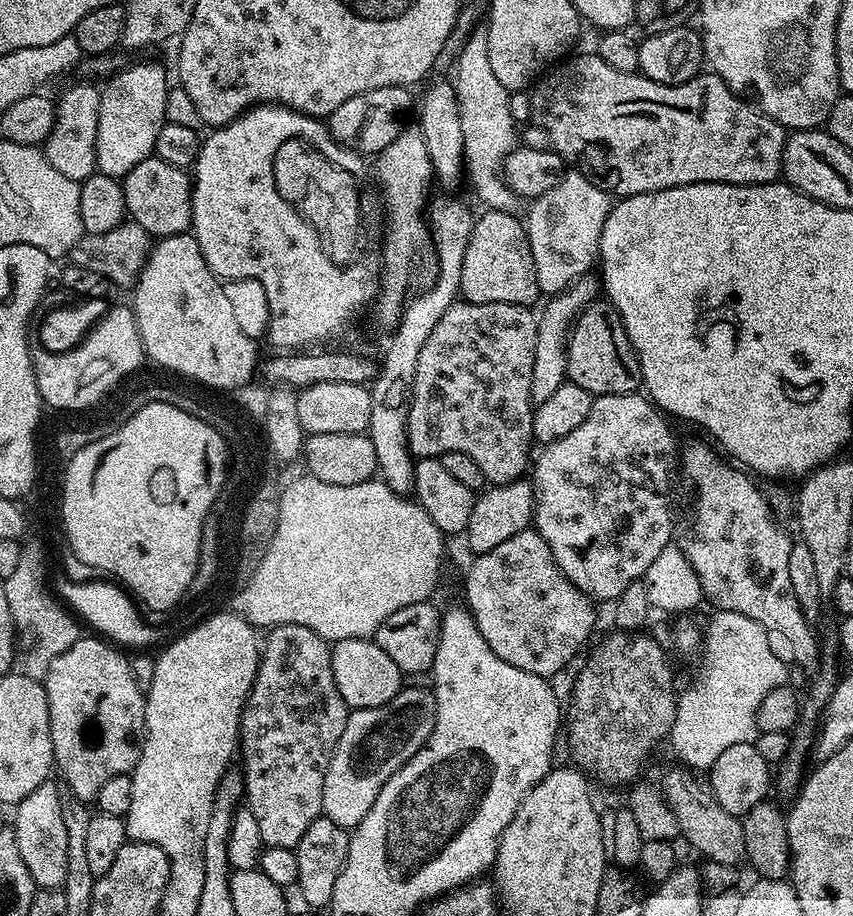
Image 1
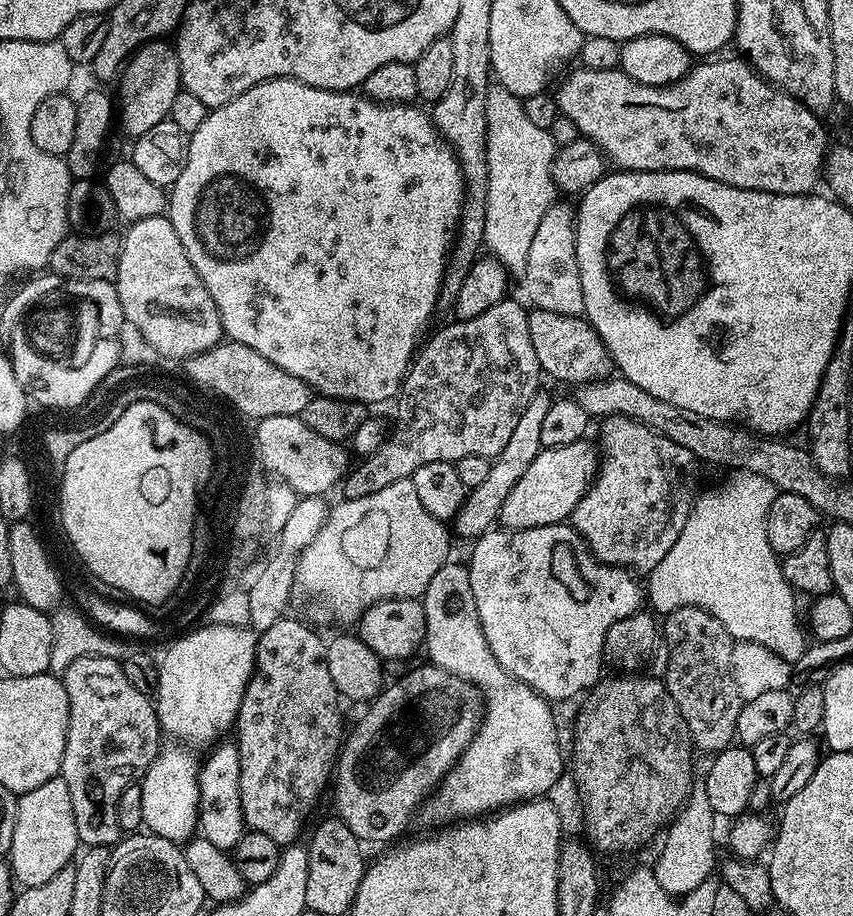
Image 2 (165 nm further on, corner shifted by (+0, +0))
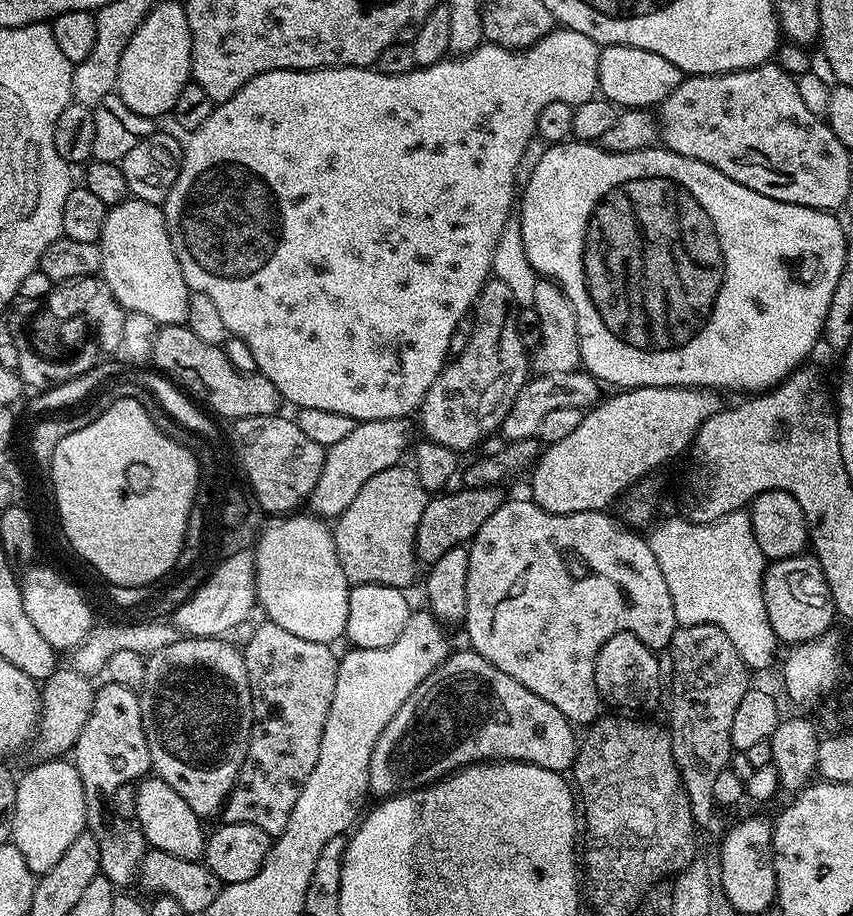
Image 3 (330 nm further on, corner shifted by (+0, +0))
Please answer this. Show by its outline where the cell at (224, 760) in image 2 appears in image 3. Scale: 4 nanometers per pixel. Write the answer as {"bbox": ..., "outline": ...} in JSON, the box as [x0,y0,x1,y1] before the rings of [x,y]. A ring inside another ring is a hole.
{"bbox":[138,638,252,818],"outline":[[[177,638],[170,646],[147,657],[146,682],[138,693],[142,706],[142,730],[150,750],[151,771],[179,794],[194,814],[207,818],[221,811],[236,779],[250,742],[252,699],[246,678],[244,654],[224,638]]]}

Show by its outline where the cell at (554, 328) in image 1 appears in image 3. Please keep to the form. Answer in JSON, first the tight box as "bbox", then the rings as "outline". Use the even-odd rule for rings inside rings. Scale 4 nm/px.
{"bbox":[416,487,506,566],"outline":[[[457,487],[457,492],[445,490],[433,495],[427,506],[422,510],[422,518],[418,518],[416,531],[416,558],[421,565],[431,566],[438,562],[448,550],[467,545],[482,530],[482,522],[498,510],[506,499],[503,487],[466,488]]]}

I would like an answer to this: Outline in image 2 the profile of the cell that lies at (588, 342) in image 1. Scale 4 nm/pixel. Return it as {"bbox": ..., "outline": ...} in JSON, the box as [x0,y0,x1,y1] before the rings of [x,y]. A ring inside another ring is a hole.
{"bbox":[528,308,613,386],"outline":[[[532,308],[528,313],[528,321],[530,322],[530,343],[534,345],[534,354],[538,358],[538,366],[545,377],[553,376],[554,379],[561,380],[564,384],[579,386],[595,380],[606,380],[613,375],[612,355],[606,350],[602,338],[598,338],[594,326],[588,323],[584,316],[554,314],[554,310]]]}

